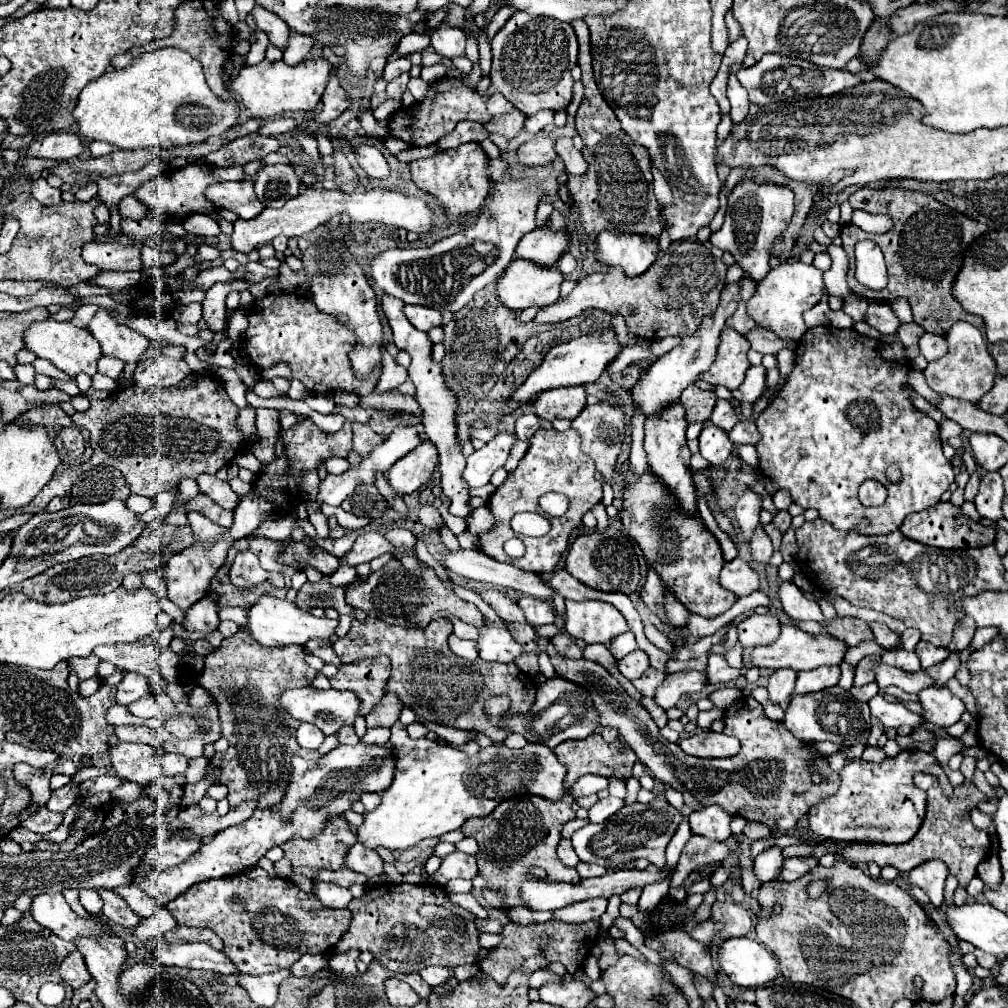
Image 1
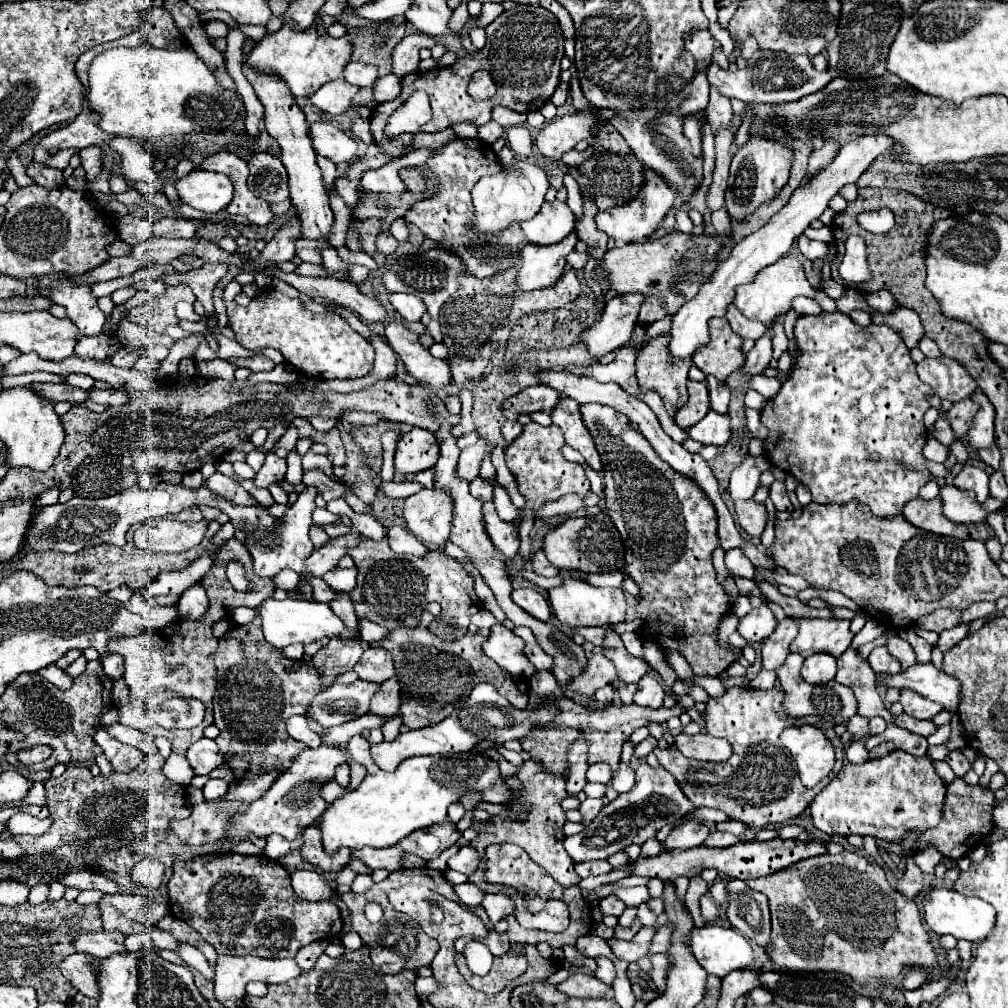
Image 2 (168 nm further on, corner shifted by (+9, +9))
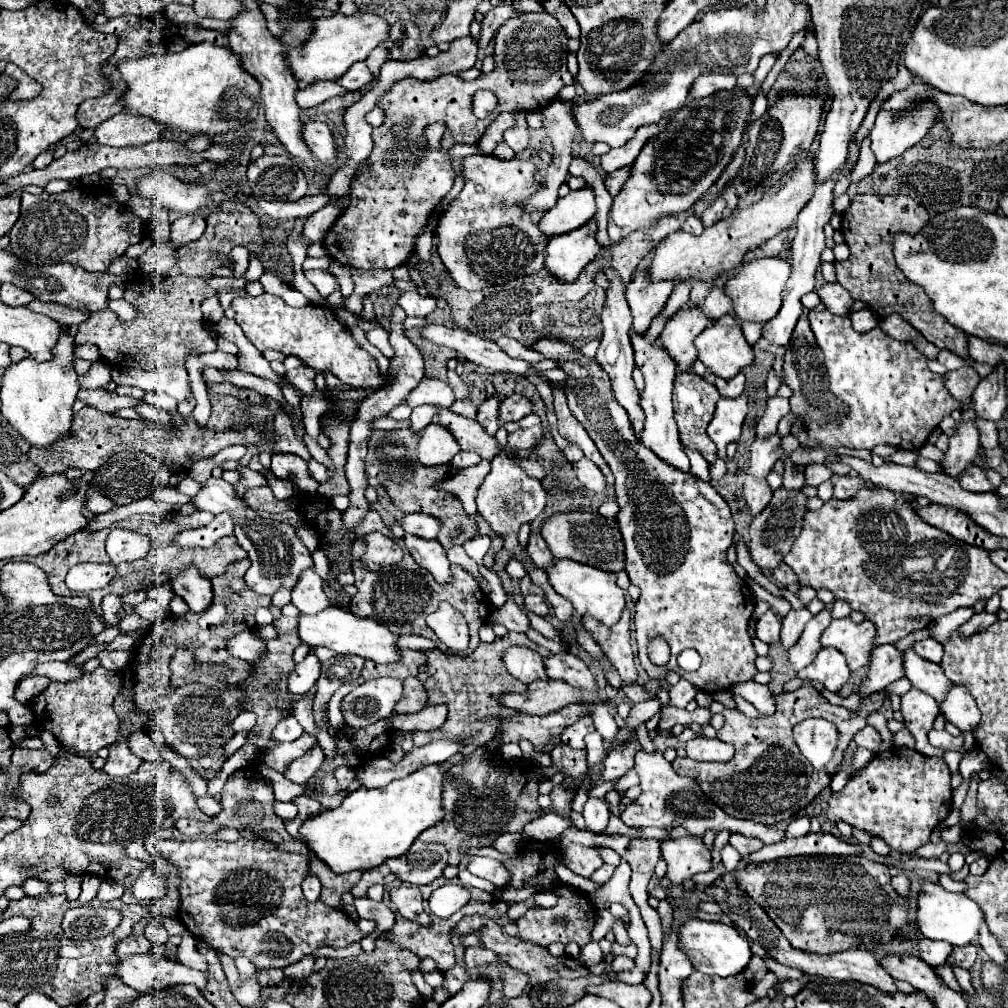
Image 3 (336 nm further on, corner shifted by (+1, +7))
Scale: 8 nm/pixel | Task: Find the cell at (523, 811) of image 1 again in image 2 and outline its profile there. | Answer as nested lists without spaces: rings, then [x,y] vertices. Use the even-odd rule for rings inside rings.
[[[527,760],[519,772],[517,772],[519,780],[523,782],[523,790],[521,792],[513,792],[513,804],[509,804],[515,812],[529,812],[529,820],[527,822],[511,822],[511,820],[503,820],[503,818],[493,818],[491,826],[485,826],[483,822],[473,822],[473,826],[481,828],[481,834],[471,842],[471,846],[475,850],[479,850],[483,854],[483,850],[489,844],[499,844],[499,842],[511,842],[521,846],[529,858],[541,866],[553,880],[557,880],[563,886],[573,886],[579,884],[581,878],[575,872],[575,862],[571,862],[569,854],[563,848],[563,824],[567,822],[565,812],[561,808],[563,798],[567,798],[565,792],[565,778],[559,774],[551,774],[545,772],[539,764],[539,760]],[[557,834],[557,838],[555,838]]]

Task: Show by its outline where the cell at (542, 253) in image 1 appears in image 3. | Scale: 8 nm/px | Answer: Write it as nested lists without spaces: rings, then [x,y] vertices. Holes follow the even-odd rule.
[[[587,186],[577,192],[569,192],[565,198],[559,198],[559,202],[551,210],[547,210],[545,216],[541,218],[539,230],[547,234],[547,238],[567,234],[589,222],[593,214],[595,214],[595,196],[593,190]]]

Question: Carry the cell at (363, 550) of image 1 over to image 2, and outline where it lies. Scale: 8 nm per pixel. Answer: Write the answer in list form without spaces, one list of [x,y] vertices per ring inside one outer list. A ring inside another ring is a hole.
[[[345,534],[345,536],[339,536],[339,538],[333,538],[329,540],[323,548],[315,550],[307,560],[305,560],[305,566],[307,566],[307,574],[313,576],[313,578],[323,578],[325,572],[333,570],[339,562],[341,556],[347,554],[347,548],[353,546],[357,542],[359,534]]]

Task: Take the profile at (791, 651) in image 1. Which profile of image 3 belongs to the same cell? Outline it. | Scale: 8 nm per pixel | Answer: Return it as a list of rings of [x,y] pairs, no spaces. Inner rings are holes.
[[[851,618],[833,620],[831,626],[821,636],[823,648],[837,648],[847,658],[851,670],[859,670],[869,662],[871,646],[875,638],[875,624],[865,620],[863,624],[855,624]]]

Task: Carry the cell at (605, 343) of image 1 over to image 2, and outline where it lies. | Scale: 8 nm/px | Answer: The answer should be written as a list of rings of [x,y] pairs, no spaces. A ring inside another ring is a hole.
[[[635,292],[617,294],[615,298],[607,300],[599,320],[593,326],[589,326],[581,336],[595,360],[625,346],[631,340],[643,298],[645,296],[641,292]]]

